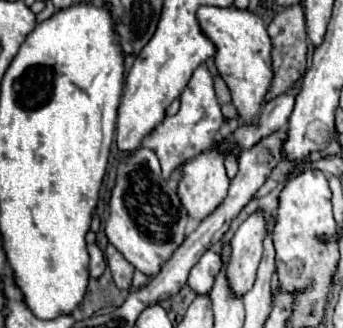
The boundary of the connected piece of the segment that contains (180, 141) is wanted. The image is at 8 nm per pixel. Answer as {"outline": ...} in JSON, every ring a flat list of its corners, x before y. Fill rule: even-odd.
{"outline":[[202,63,196,67,196,71,192,73,186,89,180,95,180,109,176,115,166,117,154,131,152,135,148,135,142,145,146,149,152,149,156,153,156,157,160,159,160,167,162,167,162,177,168,179,170,173,178,167,184,165,186,161,194,159,196,155,200,155,202,151,206,151,212,141,216,139,216,133,222,125,224,117,220,113,220,105,216,101,214,95,214,81,212,75,208,71,208,67]]}

